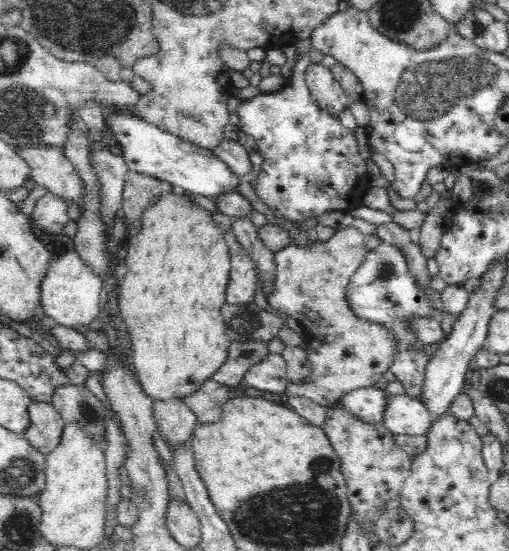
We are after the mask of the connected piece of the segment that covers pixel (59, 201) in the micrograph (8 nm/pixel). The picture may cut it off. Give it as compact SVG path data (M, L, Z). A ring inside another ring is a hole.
M48 192L48 196L38 200L32 222L50 234L60 234L66 222L70 222L66 200Z

